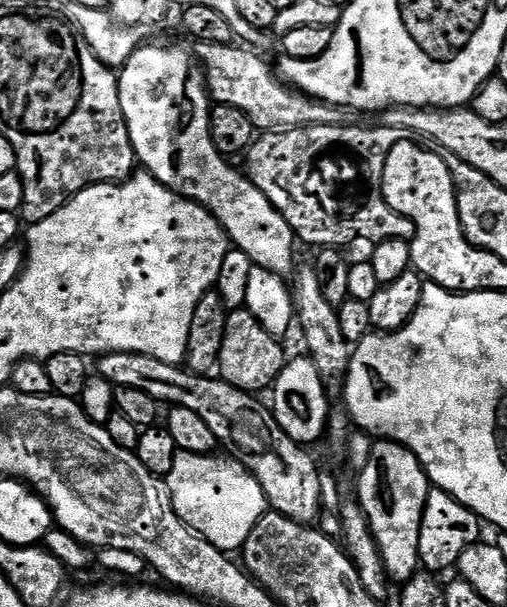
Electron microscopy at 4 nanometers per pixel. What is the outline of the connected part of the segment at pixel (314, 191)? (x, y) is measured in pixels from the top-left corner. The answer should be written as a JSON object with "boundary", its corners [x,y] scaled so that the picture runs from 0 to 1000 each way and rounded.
{"boundary":[[[604,204],[523,214],[501,229],[481,252],[479,282],[493,300],[511,306],[519,320],[566,359],[576,372],[584,394],[602,402],[625,402],[633,409],[682,405],[694,395],[805,395],[813,397],[822,374],[811,359],[771,346],[755,326],[751,295],[755,273],[763,267],[763,254],[771,254],[771,241],[791,231],[809,229],[801,211],[702,211],[696,204]]]}

